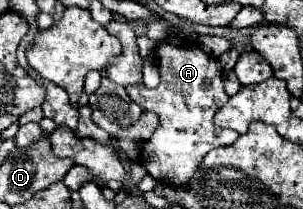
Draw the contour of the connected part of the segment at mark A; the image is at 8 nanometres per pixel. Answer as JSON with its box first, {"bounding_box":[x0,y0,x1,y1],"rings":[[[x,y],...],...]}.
{"bounding_box":[126,38,238,186],"rings":[[[166,38],[158,42],[154,60],[160,72],[160,84],[152,90],[146,86],[126,88],[132,102],[136,102],[144,112],[158,114],[160,120],[150,140],[140,146],[138,160],[156,182],[184,186],[212,148],[236,142],[238,134],[234,130],[216,128],[212,124],[212,116],[228,102],[230,96],[224,90],[220,62],[208,56],[194,40],[180,42],[180,38]]]}

